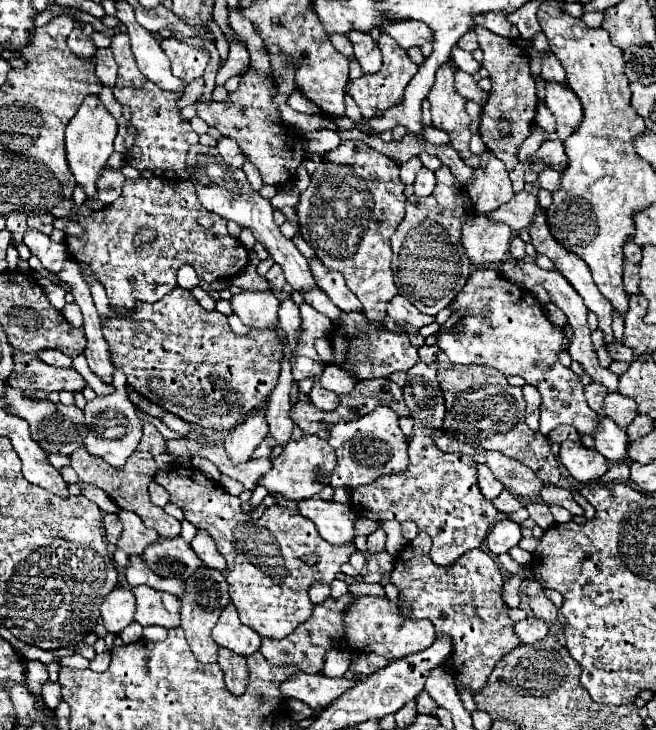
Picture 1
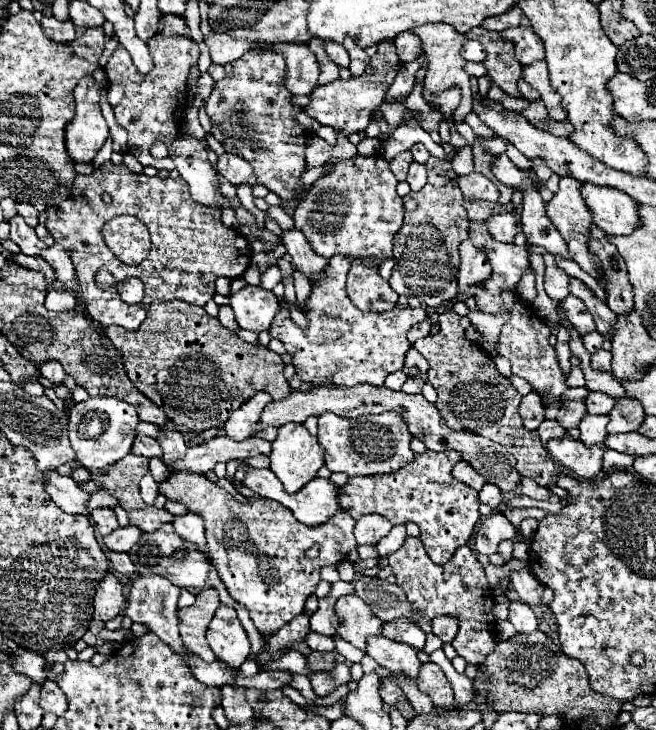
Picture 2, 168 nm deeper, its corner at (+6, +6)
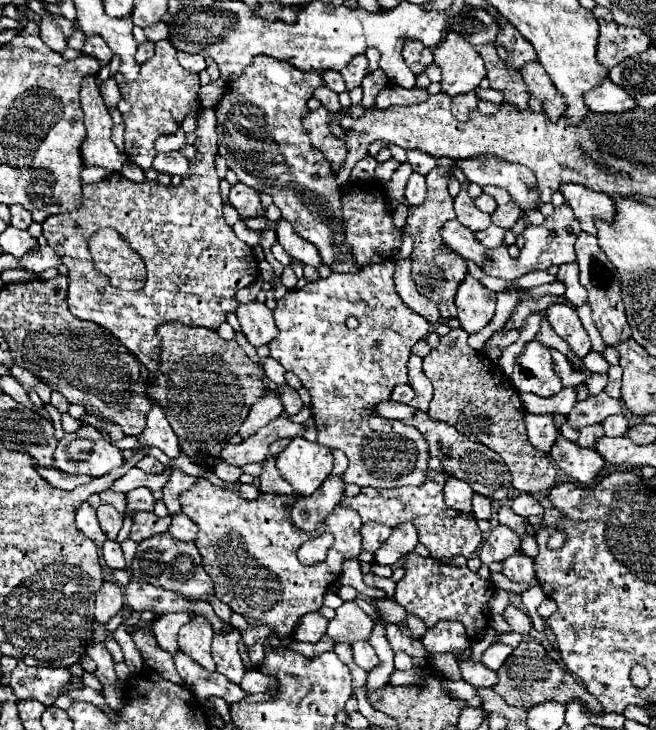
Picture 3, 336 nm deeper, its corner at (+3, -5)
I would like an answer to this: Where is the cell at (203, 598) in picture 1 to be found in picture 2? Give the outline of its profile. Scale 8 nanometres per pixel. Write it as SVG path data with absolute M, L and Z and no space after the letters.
M204 589L202 593L196 595L196 603L192 607L178 611L178 625L180 625L180 633L186 649L198 655L200 659L204 659L206 663L216 661L206 641L206 629L218 607L220 607L218 593L214 589Z

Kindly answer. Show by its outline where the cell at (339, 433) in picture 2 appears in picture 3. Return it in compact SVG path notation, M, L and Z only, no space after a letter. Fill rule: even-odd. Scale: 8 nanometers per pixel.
M387 260L387 264L363 266L359 272L333 272L329 278L309 282L301 290L291 290L283 300L277 300L277 308L273 312L279 326L279 336L269 342L271 356L285 370L291 370L295 376L299 376L303 388L309 390L311 410L319 412L321 424L317 432L317 442L331 450L345 452L345 456L349 458L349 468L345 470L341 480L345 484L355 484L361 488L397 488L405 484L421 486L429 468L429 448L417 428L411 426L411 430L407 430L407 424L393 420L391 424L395 430L385 428L385 418L377 418L371 414L371 408L377 402L389 400L391 391L397 384L407 384L407 360L411 356L411 346L429 334L429 322L411 308L407 308L395 292L393 272L395 264L391 264L391 260ZM349 316L355 316L359 320L359 326L355 330L349 330L345 326L345 320Z

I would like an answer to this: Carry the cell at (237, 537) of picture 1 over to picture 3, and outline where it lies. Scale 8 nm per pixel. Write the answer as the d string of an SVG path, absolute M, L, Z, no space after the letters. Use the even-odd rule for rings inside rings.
M199 478L197 486L183 492L179 500L183 512L199 526L201 534L195 544L205 572L215 582L217 598L229 604L233 612L239 612L251 626L269 626L281 638L293 634L303 614L317 612L323 606L323 594L339 578L343 562L357 558L361 552L361 518L341 504L319 530L303 532L285 514L285 504L291 496L261 494L257 500L247 502L237 492ZM325 532L335 536L327 558L311 566L301 564L297 560L299 546Z

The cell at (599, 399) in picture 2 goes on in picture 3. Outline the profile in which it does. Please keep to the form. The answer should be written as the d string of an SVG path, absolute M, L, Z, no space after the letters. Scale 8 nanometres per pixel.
M615 414L615 416L609 416L609 420L603 420L603 430L605 430L605 436L621 436L629 424L625 420L625 416L621 414Z

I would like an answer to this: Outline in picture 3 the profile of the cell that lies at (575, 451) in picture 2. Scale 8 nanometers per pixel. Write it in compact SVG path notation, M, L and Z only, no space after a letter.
M559 438L553 444L549 456L565 474L569 474L581 486L591 486L605 466L605 460L597 454L595 448L581 448L579 444L565 438Z

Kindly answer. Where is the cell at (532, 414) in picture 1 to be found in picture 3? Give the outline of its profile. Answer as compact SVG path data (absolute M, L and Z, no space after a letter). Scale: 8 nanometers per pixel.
M525 414L525 424L527 424L527 434L529 434L529 442L539 448L541 452L549 454L553 442L557 440L557 428L553 424L551 414Z

